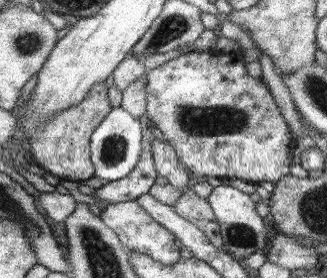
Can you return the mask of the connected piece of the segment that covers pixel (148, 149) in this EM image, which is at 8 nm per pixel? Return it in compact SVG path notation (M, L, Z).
M151 144L145 145L143 158L139 162L139 166L135 168L126 178L108 182L96 189L91 196L96 198L96 203L108 202L122 203L132 200L138 200L147 192L152 190L152 186L157 183L157 168L155 167L155 160L153 157Z

